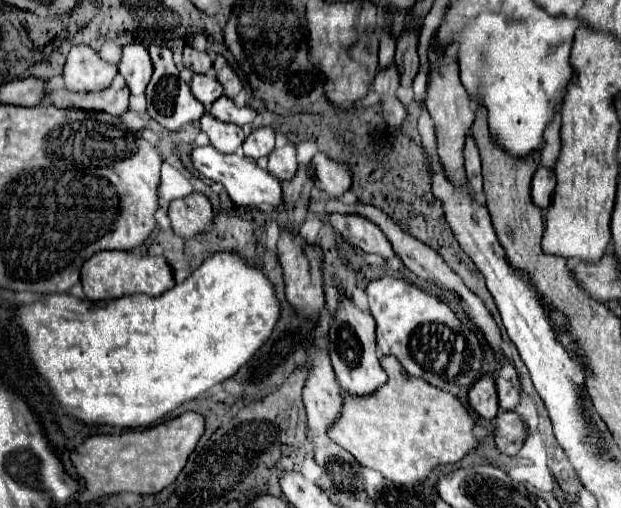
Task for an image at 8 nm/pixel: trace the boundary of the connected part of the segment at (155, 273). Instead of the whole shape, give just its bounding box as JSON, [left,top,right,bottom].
[81,251,175,301]

